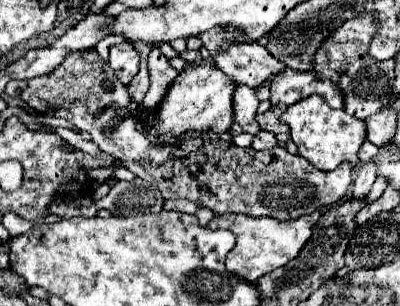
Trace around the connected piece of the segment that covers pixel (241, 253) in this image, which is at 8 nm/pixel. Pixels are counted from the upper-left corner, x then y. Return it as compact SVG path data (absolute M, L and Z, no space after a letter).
M315 211L313 215L307 217L299 217L295 221L289 223L281 223L277 219L271 217L249 217L249 215L237 215L237 213L227 213L227 215L219 215L215 217L207 227L215 229L215 227L223 227L229 229L237 243L235 247L229 251L225 265L227 271L233 273L235 277L239 277L241 281L249 281L255 283L259 277L263 277L265 273L283 267L285 263L289 263L299 249L305 245L305 241L311 237L311 227L317 223L319 219L319 211Z

